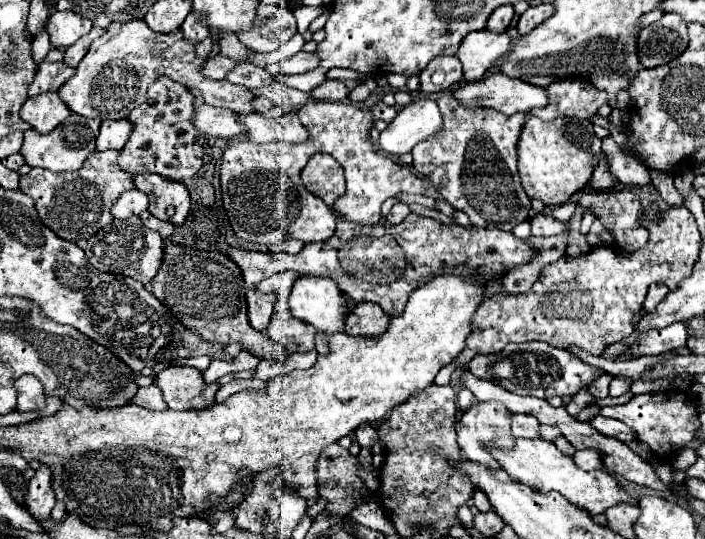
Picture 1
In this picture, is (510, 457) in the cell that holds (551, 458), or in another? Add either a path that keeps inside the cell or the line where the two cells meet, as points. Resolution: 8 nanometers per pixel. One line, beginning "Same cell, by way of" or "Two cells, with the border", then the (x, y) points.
Same cell, by way of (529, 461)

